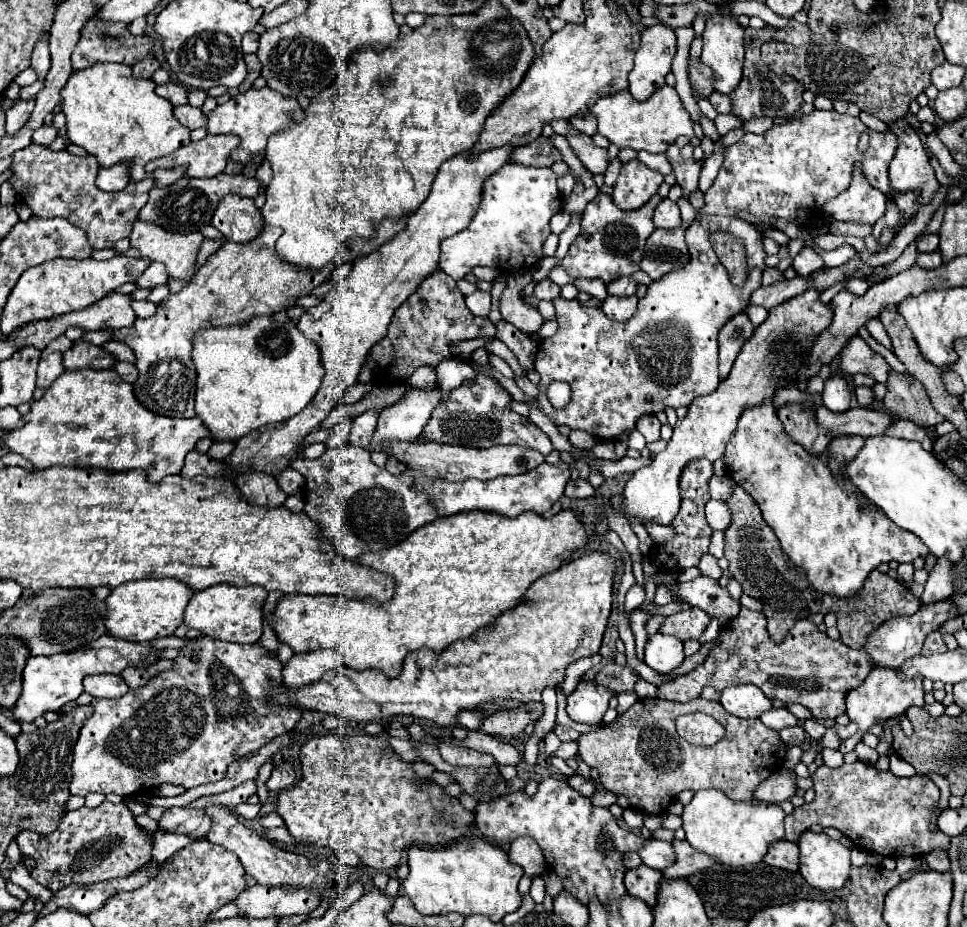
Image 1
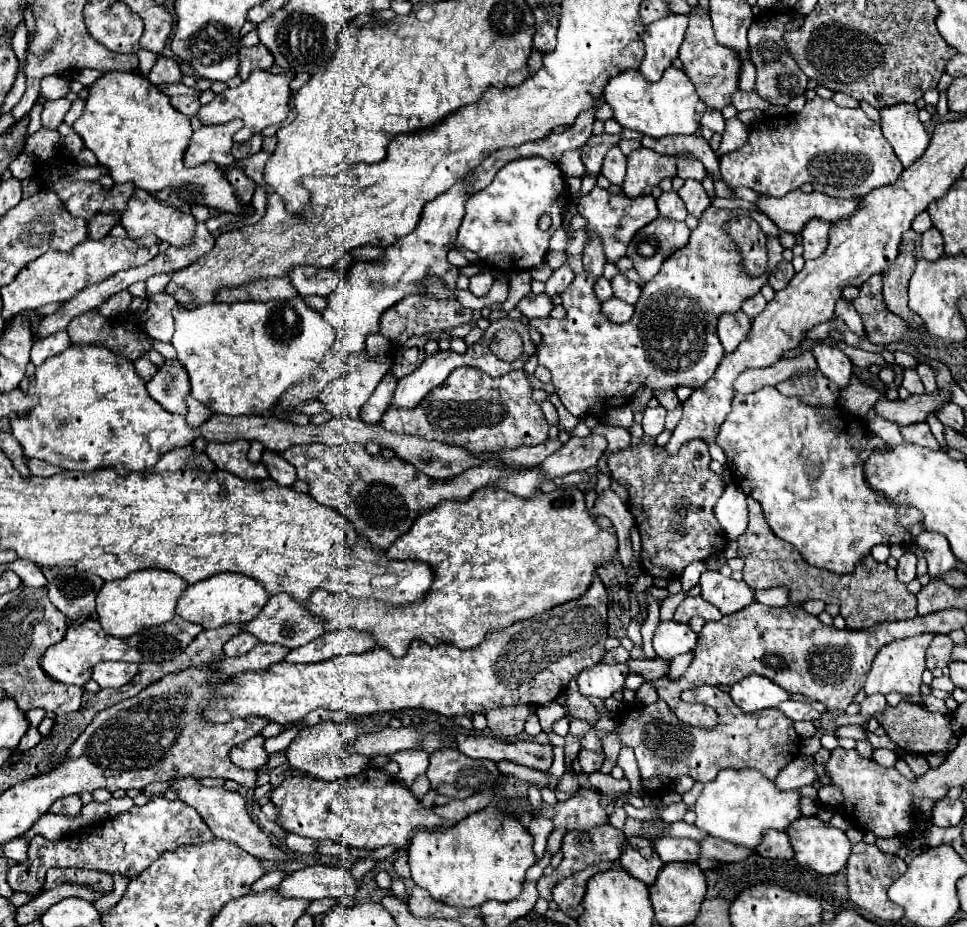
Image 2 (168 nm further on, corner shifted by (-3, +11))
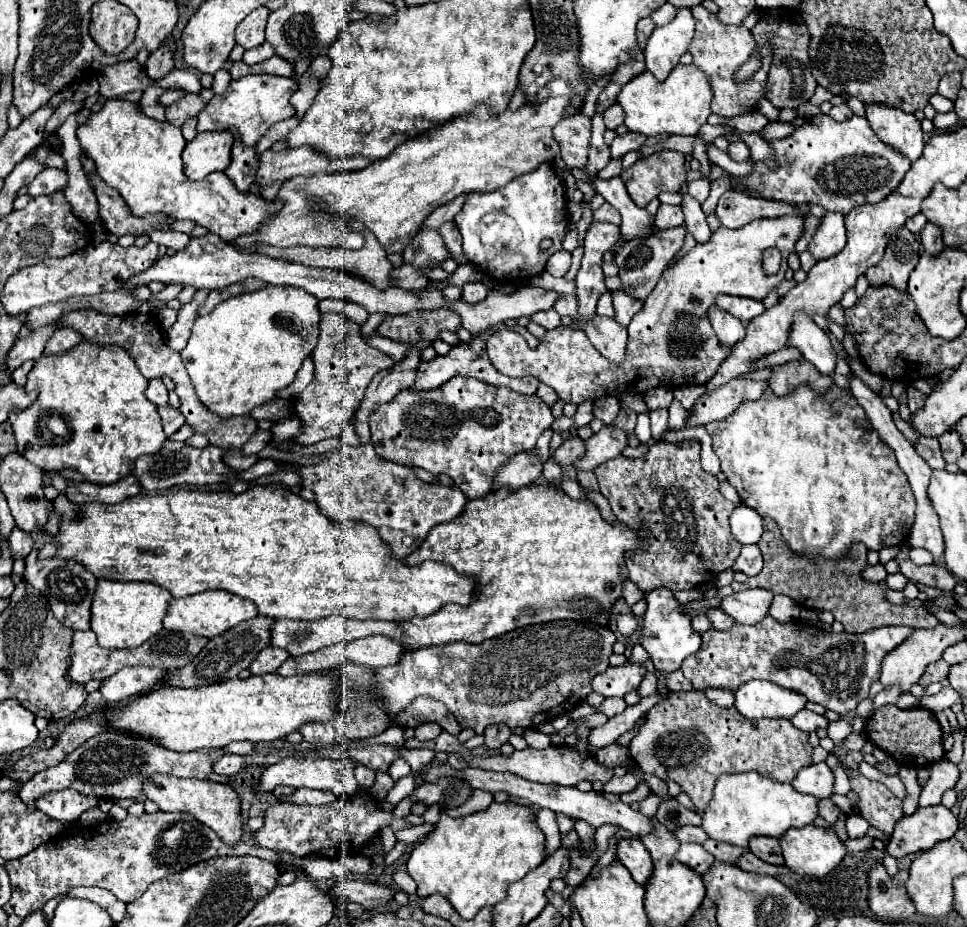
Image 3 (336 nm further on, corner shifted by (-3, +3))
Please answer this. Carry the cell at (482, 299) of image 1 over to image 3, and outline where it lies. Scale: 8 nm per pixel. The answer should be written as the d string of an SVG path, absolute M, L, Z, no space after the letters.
M471 282L463 286L463 300L469 300L471 304L477 304L481 300L485 300L489 294L489 288L483 282Z

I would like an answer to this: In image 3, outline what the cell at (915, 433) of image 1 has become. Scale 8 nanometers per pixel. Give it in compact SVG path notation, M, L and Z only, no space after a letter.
M919 436L917 444L915 444L917 454L931 466L931 468L945 468L945 460L941 456L941 448L939 448L939 440L937 438L925 438Z

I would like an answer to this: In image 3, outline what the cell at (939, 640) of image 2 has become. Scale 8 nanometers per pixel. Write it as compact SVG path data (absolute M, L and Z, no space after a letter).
M937 660L937 662L929 664L929 668L927 668L925 674L921 676L919 684L927 688L931 682L943 682L943 680L947 678L947 674L949 674L949 668L951 668L951 664L945 662L945 660Z

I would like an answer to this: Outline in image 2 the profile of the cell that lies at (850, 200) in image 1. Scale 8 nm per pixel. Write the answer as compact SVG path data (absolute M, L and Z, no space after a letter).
M793 190L793 192L785 194L783 198L769 198L769 196L761 194L759 200L757 200L757 210L767 214L781 230L791 232L791 234L797 236L809 220L817 218L817 220L825 220L825 222L837 222L837 220L841 220L845 216L851 216L857 210L857 204L859 204L859 198L855 198L855 200L841 200L841 198L821 196L821 192L805 194L801 190Z

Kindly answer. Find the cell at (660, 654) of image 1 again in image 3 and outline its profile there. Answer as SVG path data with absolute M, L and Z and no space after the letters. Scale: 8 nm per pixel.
M655 588L653 592L645 594L645 600L647 600L649 608L643 616L641 644L649 652L649 658L653 660L657 670L663 670L663 672L679 670L681 662L699 650L701 636L693 632L691 618L679 608L679 602L673 598L673 592L669 592L669 588Z

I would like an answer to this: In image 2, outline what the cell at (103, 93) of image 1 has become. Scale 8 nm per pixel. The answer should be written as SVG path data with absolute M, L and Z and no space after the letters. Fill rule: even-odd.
M107 72L103 78L99 78L89 92L89 98L85 102L83 116L73 124L75 132L83 138L85 146L97 156L99 164L109 170L109 176L115 184L135 184L137 188L149 192L151 196L157 196L157 192L171 188L181 200L197 206L209 206L219 212L229 214L245 214L245 204L237 198L235 188L225 178L225 172L213 162L207 162L194 168L183 166L183 152L189 144L189 138L193 134L191 122L187 116L181 116L171 104L169 98L163 96L145 76L137 72ZM189 186L199 186L197 190L189 190Z

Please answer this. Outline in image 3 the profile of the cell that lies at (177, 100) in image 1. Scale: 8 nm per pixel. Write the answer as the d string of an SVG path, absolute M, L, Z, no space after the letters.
M163 46L157 52L151 52L149 60L145 64L145 70L153 80L159 80L159 78L165 78L167 74L171 74L175 70L175 64L173 64L173 56L171 56L169 48Z

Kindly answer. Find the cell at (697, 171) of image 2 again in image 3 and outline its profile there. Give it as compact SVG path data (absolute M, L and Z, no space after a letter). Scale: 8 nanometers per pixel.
M693 180L693 182L689 182L687 184L687 192L695 198L695 200L699 200L699 202L705 202L705 198L709 196L709 180Z

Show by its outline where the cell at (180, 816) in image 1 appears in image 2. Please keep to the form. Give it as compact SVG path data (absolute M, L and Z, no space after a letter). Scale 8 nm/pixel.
M155 796L145 806L133 806L131 810L105 820L95 832L85 836L71 834L55 842L35 836L29 842L27 860L11 866L7 880L13 892L27 892L31 896L43 890L49 868L85 868L107 874L121 874L133 880L163 852L175 852L181 846L203 844L209 840L213 840L213 832L191 806L181 800L165 800L163 796Z

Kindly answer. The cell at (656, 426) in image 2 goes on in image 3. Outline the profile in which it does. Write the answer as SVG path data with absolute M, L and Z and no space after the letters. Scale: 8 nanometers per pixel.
M653 410L651 412L651 436L653 440L661 440L667 432L667 410Z

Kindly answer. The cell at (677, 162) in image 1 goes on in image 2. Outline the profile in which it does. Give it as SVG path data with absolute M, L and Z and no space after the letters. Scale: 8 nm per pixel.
M685 180L683 188L679 190L679 196L685 202L687 212L693 214L695 218L701 218L701 214L705 212L705 208L711 206L711 198L703 190L703 186L699 182L695 182L695 180Z

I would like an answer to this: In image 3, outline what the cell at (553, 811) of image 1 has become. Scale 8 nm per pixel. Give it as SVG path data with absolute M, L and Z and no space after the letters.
M705 840L701 846L709 854L713 854L717 860L731 862L731 864L733 864L733 860L737 860L737 856L741 856L741 852L745 852L745 848L737 848L737 846L731 846L725 842L715 842L715 840Z

